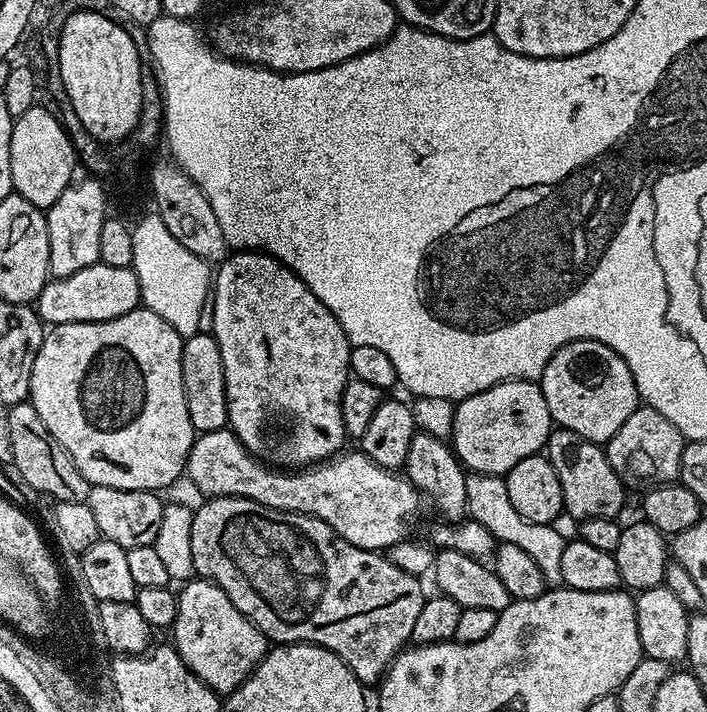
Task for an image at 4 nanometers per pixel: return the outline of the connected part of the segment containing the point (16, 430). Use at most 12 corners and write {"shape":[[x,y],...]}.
{"shape":[[30,402],[11,405],[11,467],[58,502],[88,479]]}

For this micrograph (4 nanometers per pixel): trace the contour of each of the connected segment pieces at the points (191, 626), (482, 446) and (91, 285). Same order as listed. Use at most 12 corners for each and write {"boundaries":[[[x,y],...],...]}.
{"boundaries":[[[208,580],[177,593],[174,647],[226,696],[268,639]],[[507,380],[456,404],[450,447],[507,477],[547,445],[539,383]],[[131,268],[49,279],[45,325],[106,322],[141,307]]]}

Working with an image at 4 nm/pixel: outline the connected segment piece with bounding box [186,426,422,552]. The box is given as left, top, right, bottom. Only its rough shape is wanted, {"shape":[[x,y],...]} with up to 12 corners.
{"shape":[[231,428],[197,435],[186,476],[313,516],[371,552],[409,535],[420,491],[363,451],[299,470]]}

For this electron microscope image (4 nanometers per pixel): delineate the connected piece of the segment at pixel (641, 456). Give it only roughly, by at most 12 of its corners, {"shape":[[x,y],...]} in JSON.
{"shape":[[641,406],[606,445],[621,480],[679,477],[686,437]]}

